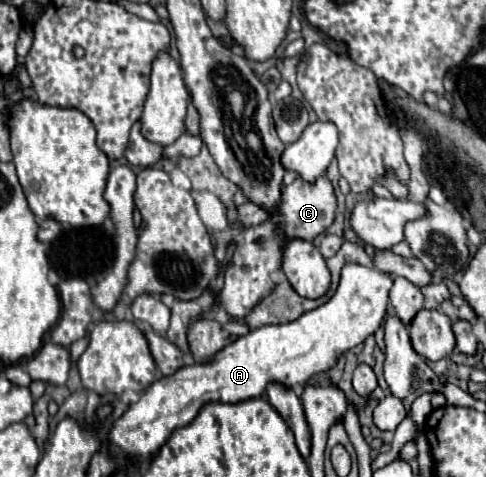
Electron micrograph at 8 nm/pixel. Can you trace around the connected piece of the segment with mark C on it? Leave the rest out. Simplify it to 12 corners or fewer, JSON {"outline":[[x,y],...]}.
{"outline":[[325,177],[283,187],[273,215],[243,229],[225,271],[223,309],[243,319],[275,289],[291,239],[333,219]]}

